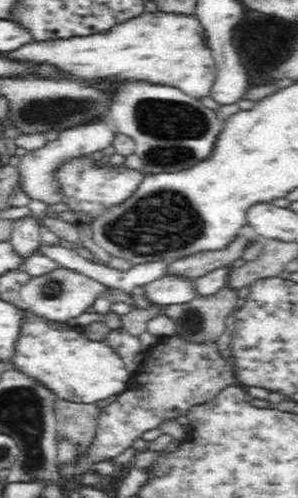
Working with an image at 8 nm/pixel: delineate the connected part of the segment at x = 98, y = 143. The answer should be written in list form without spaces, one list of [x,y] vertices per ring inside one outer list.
[[[100,117],[94,121],[80,123],[76,127],[70,127],[66,131],[59,132],[55,140],[49,141],[40,149],[29,151],[27,155],[20,156],[18,185],[30,199],[36,199],[52,207],[53,204],[60,204],[60,194],[56,192],[56,183],[52,181],[53,170],[60,166],[62,162],[69,161],[80,155],[94,153],[106,149],[114,141],[118,131],[110,123],[108,117]]]

